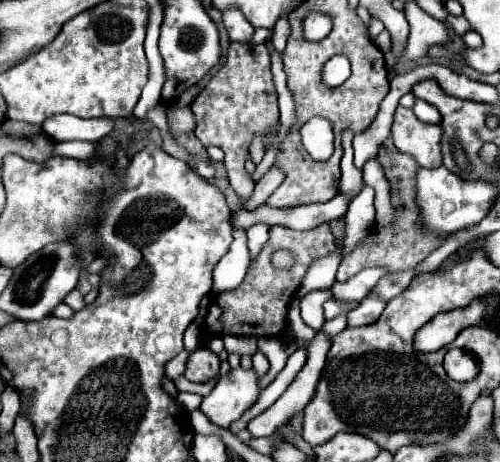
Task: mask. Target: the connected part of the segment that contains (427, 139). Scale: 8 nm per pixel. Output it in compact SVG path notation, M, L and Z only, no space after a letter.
M397 107L393 121L393 143L401 153L409 153L421 167L435 169L443 165L441 153L441 125L423 123L415 117L413 109Z

